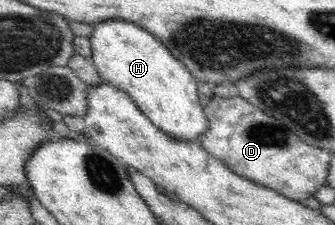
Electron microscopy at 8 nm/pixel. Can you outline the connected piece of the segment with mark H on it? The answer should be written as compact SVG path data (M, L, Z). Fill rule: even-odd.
M115 19L94 24L89 38L91 58L98 68L102 81L124 90L138 104L138 108L144 112L144 115L150 118L163 133L168 133L169 136L180 138L180 140L198 140L200 134L208 131L210 122L199 102L198 86L200 82L190 73L184 62L177 60L168 46L158 40L154 34L141 28L140 25L124 19Z

